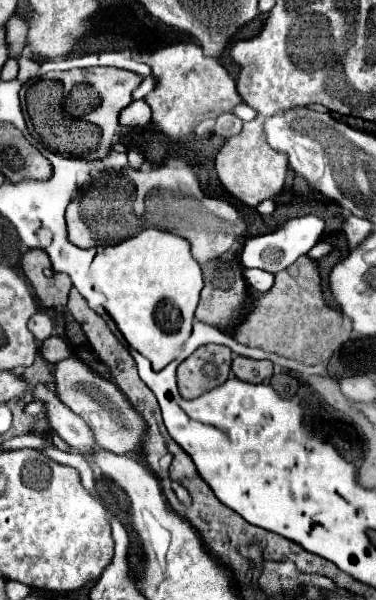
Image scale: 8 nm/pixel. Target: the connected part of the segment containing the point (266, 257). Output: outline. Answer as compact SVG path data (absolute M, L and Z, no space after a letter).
M305 215L305 217L297 217L297 219L289 219L281 229L267 233L267 235L259 235L259 237L251 237L241 253L241 263L243 267L255 267L255 269L263 269L269 273L279 273L283 269L287 269L289 265L293 265L297 261L297 257L305 255L313 245L317 245L321 241L325 223L321 217L317 215Z

